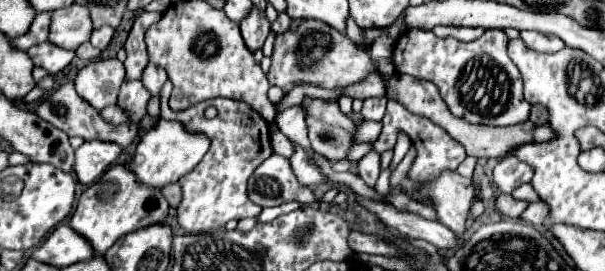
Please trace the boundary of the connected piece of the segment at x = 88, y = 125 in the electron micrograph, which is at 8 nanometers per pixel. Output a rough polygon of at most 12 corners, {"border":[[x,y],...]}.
{"border":[[73,83],[35,113],[69,137],[133,143],[139,123],[109,125]]}

